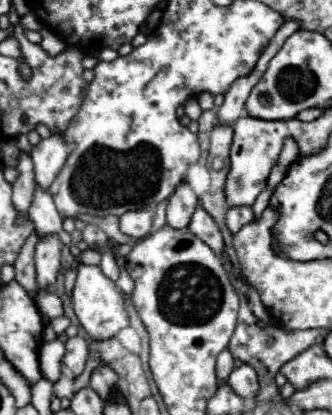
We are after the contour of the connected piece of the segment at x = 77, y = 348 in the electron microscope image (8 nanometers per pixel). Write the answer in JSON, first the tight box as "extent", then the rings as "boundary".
{"extent":[63,336,89,376],"boundary":[[[73,336],[67,340],[65,348],[67,348],[67,352],[65,352],[63,362],[73,370],[75,376],[79,376],[85,368],[87,358],[89,358],[89,344],[83,336]]]}

